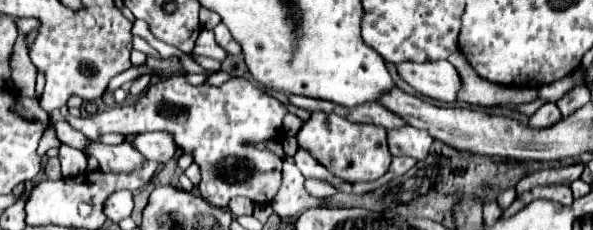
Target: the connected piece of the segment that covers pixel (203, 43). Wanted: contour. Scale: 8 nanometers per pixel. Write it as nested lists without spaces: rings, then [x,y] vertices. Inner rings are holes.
[[[202,29],[196,39],[196,47],[192,49],[192,55],[204,55],[204,57],[212,57],[216,61],[224,61],[226,51],[218,47],[218,43],[214,41],[214,33],[210,29]]]

